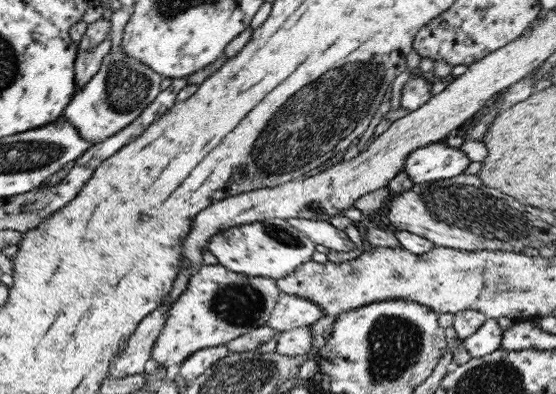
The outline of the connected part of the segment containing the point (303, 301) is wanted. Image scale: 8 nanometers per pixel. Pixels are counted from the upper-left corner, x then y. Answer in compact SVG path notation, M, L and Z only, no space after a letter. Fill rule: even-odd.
M282 293L266 324L282 332L309 326L323 315L325 312L319 304L301 296Z

